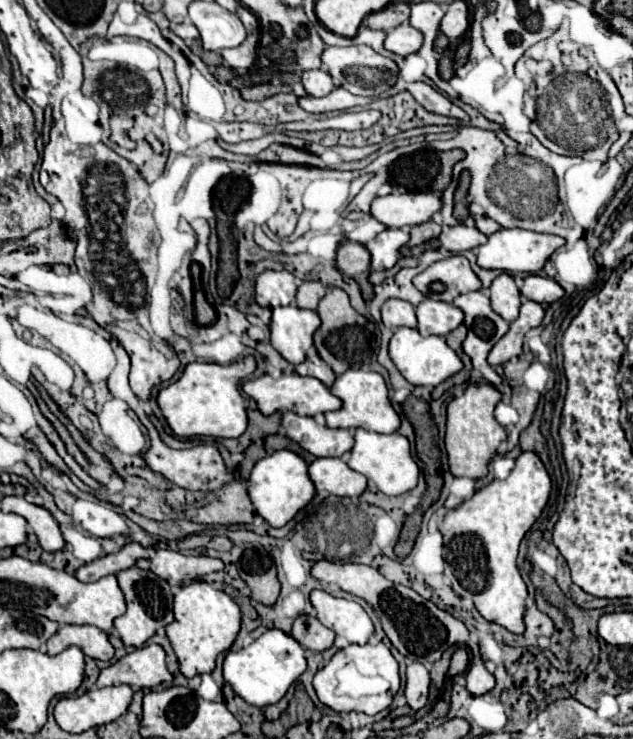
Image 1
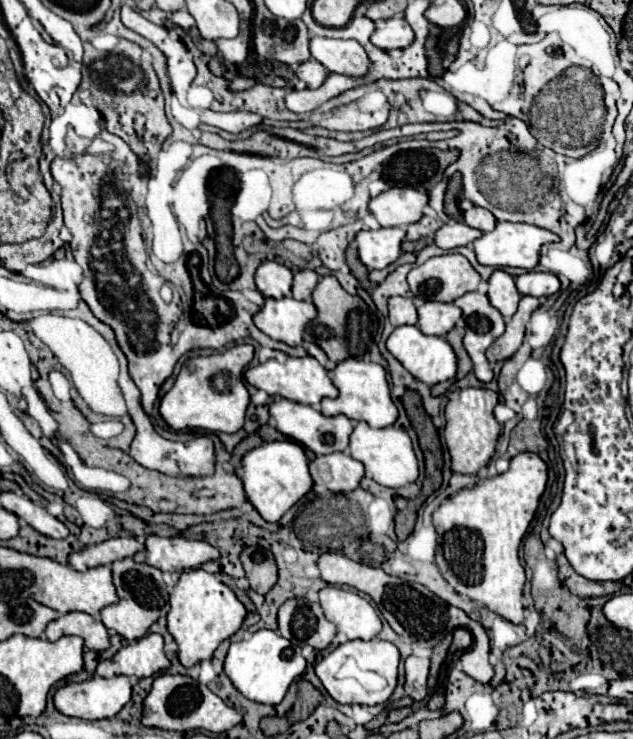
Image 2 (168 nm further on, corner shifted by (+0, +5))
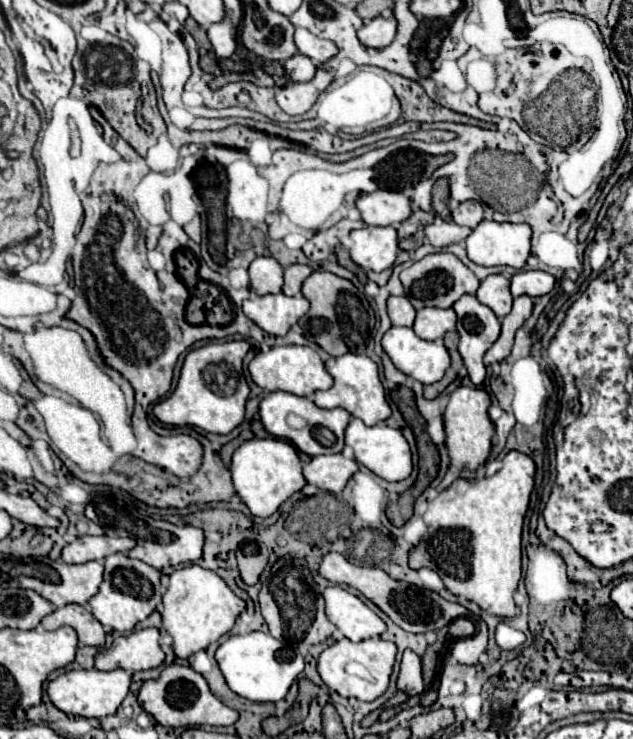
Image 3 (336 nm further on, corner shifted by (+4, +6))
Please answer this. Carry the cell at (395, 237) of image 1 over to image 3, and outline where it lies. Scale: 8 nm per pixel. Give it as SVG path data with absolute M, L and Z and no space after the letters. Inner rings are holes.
M364 227L350 233L350 255L364 271L384 271L398 255L398 235L394 227Z

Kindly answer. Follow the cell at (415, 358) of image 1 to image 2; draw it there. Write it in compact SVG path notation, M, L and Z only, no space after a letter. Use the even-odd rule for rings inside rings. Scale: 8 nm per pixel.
M398 326L386 340L390 354L420 382L434 386L438 382L450 380L456 376L456 354L452 346L440 336L426 336L416 326Z

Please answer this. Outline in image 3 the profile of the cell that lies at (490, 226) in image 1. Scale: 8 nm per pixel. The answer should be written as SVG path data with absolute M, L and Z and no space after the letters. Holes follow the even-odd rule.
M466 201L466 203L460 203L460 207L452 211L452 219L458 225L466 225L466 227L474 229L484 219L484 209L478 201Z

